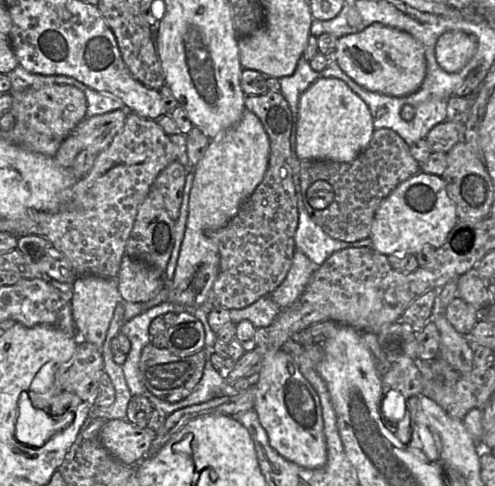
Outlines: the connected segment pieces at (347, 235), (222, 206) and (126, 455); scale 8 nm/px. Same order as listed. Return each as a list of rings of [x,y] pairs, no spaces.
[[[374,130],[368,147],[351,162],[325,160],[300,161],[301,195],[311,219],[331,238],[356,242],[370,237],[371,226],[382,201],[402,182],[420,172],[420,164],[413,158],[409,145],[393,130]]]
[[[245,108],[241,120],[220,132],[209,141],[201,160],[194,168],[194,180],[188,203],[188,218],[185,236],[171,282],[167,282],[168,302],[186,307],[198,308],[207,298],[220,270],[218,245],[206,236],[206,230],[217,231],[223,228],[239,211],[262,181],[269,163],[269,138],[258,117]]]
[[[114,419],[105,422],[99,437],[113,457],[127,466],[135,466],[145,457],[156,435],[149,427],[140,428],[127,420]]]

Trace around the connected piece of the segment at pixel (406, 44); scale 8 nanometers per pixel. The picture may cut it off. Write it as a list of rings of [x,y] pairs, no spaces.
[[[373,23],[359,33],[337,39],[335,52],[341,70],[367,90],[393,97],[416,92],[426,75],[426,59],[421,43],[410,34]]]

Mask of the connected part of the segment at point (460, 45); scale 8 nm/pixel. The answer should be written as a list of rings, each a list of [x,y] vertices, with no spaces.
[[[462,31],[443,33],[435,46],[436,60],[448,73],[460,71],[474,56],[477,39]]]

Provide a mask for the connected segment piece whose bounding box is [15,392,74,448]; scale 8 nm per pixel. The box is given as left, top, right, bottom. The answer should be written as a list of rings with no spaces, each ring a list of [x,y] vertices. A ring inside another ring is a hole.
[[[22,392],[18,400],[15,438],[26,446],[40,448],[53,435],[66,429],[73,420],[74,413],[70,411],[61,416],[53,417],[34,408],[27,392]]]

